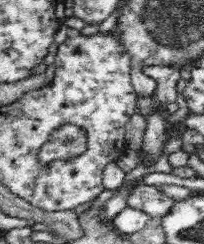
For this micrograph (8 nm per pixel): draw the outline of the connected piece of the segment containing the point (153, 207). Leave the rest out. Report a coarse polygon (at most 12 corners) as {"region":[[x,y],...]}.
{"region":[[153,185],[126,194],[127,207],[162,217],[175,200]]}

